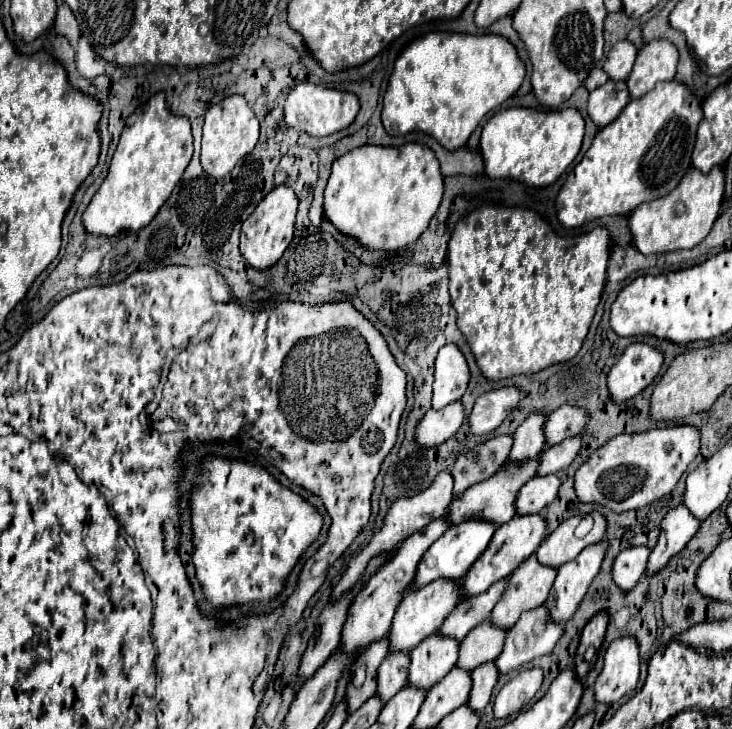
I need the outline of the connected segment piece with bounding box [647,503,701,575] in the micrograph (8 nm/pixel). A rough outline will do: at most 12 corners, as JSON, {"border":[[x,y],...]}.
{"border":[[683,503],[669,509],[647,573],[659,571],[699,531]]}

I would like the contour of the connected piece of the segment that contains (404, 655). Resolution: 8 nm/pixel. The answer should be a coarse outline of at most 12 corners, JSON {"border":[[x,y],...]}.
{"border":[[409,651],[383,659],[379,697],[389,701],[407,683]]}

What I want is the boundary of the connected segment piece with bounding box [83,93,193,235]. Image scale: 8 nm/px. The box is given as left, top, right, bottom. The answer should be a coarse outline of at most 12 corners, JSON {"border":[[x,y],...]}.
{"border":[[155,93],[127,117],[83,213],[93,235],[143,229],[193,155]]}

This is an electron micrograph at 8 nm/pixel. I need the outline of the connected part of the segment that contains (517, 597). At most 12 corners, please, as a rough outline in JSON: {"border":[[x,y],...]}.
{"border":[[535,555],[511,573],[491,623],[513,627],[545,603],[557,571]]}

